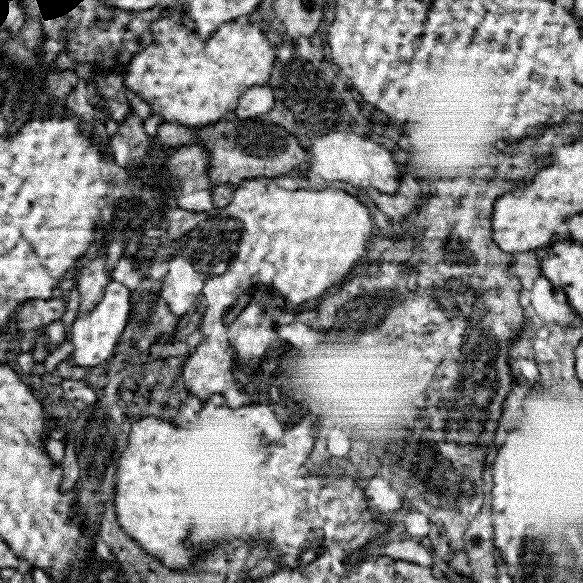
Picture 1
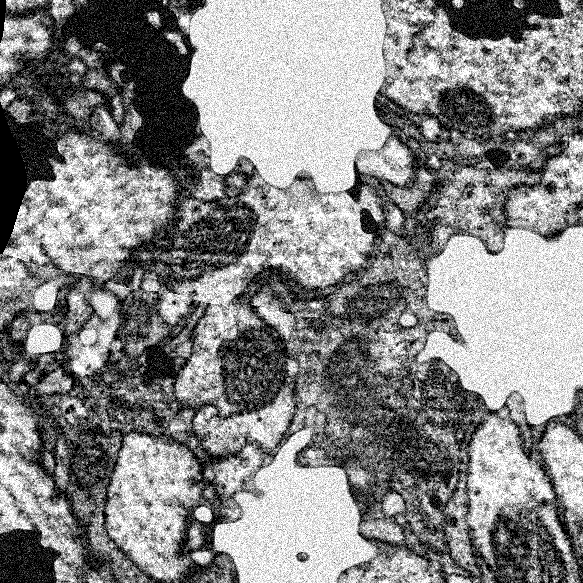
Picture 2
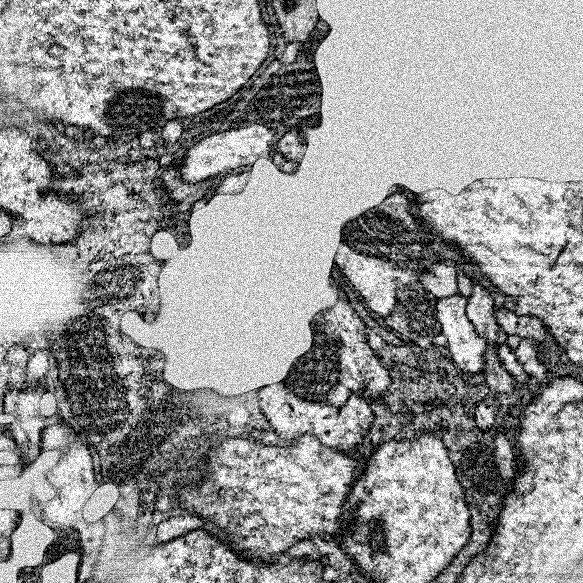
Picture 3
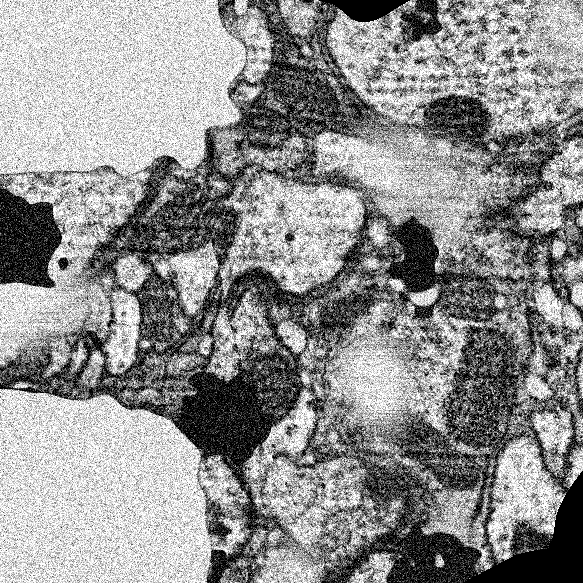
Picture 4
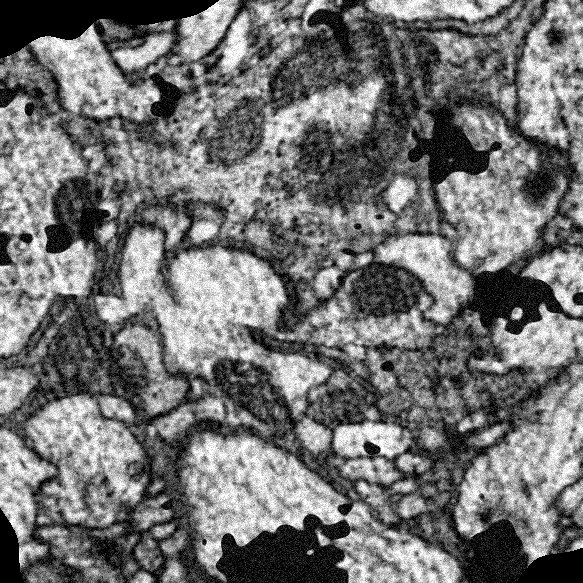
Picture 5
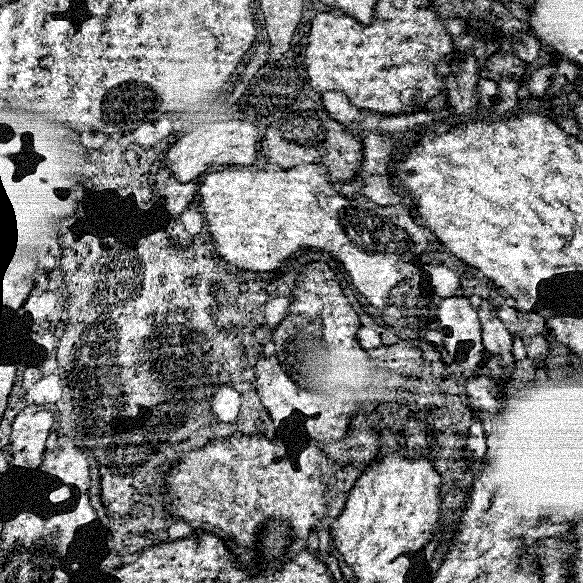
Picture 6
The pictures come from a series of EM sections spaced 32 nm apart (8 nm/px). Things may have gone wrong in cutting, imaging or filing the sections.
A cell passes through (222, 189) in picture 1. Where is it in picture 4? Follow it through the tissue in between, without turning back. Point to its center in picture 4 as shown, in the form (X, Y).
(218, 187)

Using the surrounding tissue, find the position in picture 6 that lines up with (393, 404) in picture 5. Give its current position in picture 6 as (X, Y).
(433, 363)

